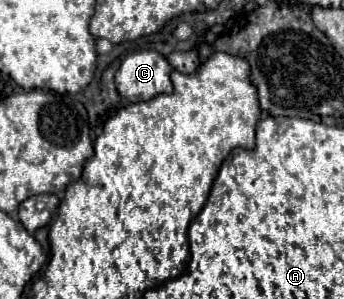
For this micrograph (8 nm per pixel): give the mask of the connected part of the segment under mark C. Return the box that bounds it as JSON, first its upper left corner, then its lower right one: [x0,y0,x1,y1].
[115,51,173,103]

